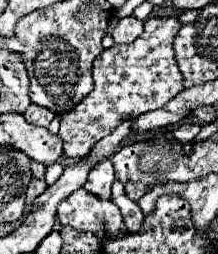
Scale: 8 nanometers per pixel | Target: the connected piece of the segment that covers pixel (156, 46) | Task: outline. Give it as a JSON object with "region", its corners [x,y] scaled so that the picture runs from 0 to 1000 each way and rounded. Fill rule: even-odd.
{"region":[[[807,63],[679,71],[651,142],[569,181],[514,181],[450,213],[422,260],[431,354],[367,394],[321,441],[275,449],[275,543],[294,551],[294,606],[321,622],[376,622],[440,567],[440,551],[495,535],[560,472],[642,457],[688,433],[743,425],[798,386],[835,339],[826,276],[807,268],[789,157],[835,110]]]}

